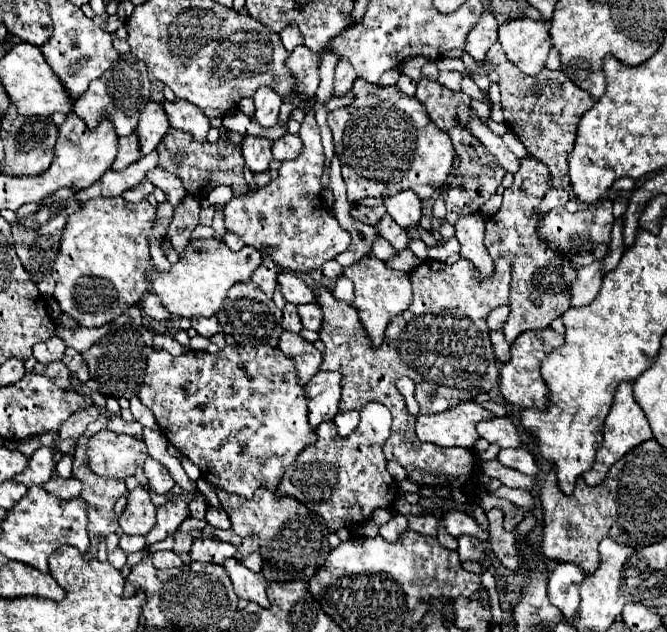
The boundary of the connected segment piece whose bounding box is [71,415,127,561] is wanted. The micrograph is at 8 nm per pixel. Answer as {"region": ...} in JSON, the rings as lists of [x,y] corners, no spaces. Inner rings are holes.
{"region":[[[101,415],[97,421],[89,423],[87,431],[81,435],[81,439],[77,441],[77,447],[75,447],[75,453],[73,453],[73,471],[71,475],[75,479],[79,479],[83,483],[83,489],[79,493],[81,499],[85,499],[87,503],[87,513],[89,513],[89,525],[87,525],[87,531],[89,531],[89,539],[91,539],[91,547],[87,553],[83,553],[85,561],[89,559],[95,559],[97,557],[97,545],[99,545],[99,537],[107,537],[109,533],[115,533],[119,529],[119,523],[117,523],[117,513],[115,513],[115,501],[127,493],[127,487],[125,487],[125,481],[117,481],[117,479],[104,479],[101,476],[96,475],[89,469],[89,465],[85,459],[85,451],[87,451],[87,441],[91,439],[91,435],[95,435],[97,431],[103,431],[107,429],[107,421],[109,417],[107,415]]]}

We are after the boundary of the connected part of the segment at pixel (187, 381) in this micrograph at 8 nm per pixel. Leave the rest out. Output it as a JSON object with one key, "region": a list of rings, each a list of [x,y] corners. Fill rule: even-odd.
{"region":[[[227,345],[215,355],[189,351],[181,357],[173,357],[167,351],[153,351],[147,359],[139,399],[153,411],[167,441],[199,467],[205,481],[243,497],[251,497],[261,487],[275,491],[283,471],[309,443],[313,443],[313,439],[317,439],[307,423],[307,399],[303,387],[297,383],[293,361],[285,359],[279,347]]]}

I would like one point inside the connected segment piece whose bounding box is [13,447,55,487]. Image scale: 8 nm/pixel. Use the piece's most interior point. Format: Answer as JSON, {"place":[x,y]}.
{"place":[40,467]}

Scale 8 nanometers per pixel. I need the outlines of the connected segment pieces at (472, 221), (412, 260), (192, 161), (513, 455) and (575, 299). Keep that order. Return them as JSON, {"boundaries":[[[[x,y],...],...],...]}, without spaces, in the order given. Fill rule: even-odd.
{"boundaries":[[[[481,213],[463,215],[455,223],[455,237],[461,243],[461,257],[473,261],[477,271],[481,275],[493,273],[493,259],[489,257],[485,245],[483,245],[483,231],[485,231],[485,219]]],[[[401,249],[401,251],[397,251],[391,259],[387,259],[385,263],[387,263],[389,267],[393,267],[393,269],[399,269],[399,271],[407,271],[407,273],[409,273],[409,271],[415,269],[421,261],[423,261],[423,259],[415,257],[413,251],[409,251],[409,249]]],[[[169,127],[161,143],[157,145],[157,153],[159,153],[157,167],[177,175],[183,181],[185,191],[195,199],[205,199],[219,185],[229,185],[233,189],[233,195],[241,197],[249,191],[249,185],[245,183],[245,177],[243,177],[245,163],[241,155],[241,145],[233,143],[229,135],[231,133],[225,131],[225,139],[217,143],[199,143],[189,133]],[[173,157],[179,157],[179,161],[173,161]]],[[[515,447],[515,449],[501,449],[499,455],[497,455],[497,461],[503,463],[505,467],[511,467],[511,469],[517,469],[525,475],[537,475],[539,467],[535,463],[535,457],[523,449],[523,447]]],[[[601,261],[579,269],[577,271],[577,281],[569,285],[569,303],[571,303],[571,307],[589,305],[601,289],[601,279],[603,279]]]]}

